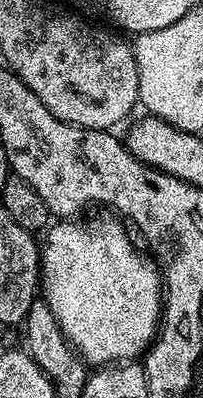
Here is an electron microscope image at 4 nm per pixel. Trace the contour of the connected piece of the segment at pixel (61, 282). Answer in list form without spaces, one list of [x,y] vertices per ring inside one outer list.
[[[102,214],[106,216],[94,216],[91,220],[82,218],[63,219],[61,222],[54,222],[49,225],[48,231],[45,233],[45,242],[40,248],[41,271],[40,271],[40,292],[44,297],[46,305],[52,310],[52,314],[56,314],[56,322],[60,322],[60,330],[64,330],[70,345],[78,351],[78,355],[86,361],[90,366],[113,366],[119,362],[130,362],[135,358],[141,357],[143,353],[149,349],[154,343],[155,336],[158,335],[160,321],[162,318],[162,309],[164,307],[164,285],[160,275],[160,269],[153,259],[145,251],[137,252],[134,244],[130,241],[130,236],[125,232],[123,221],[115,218],[110,214]]]

